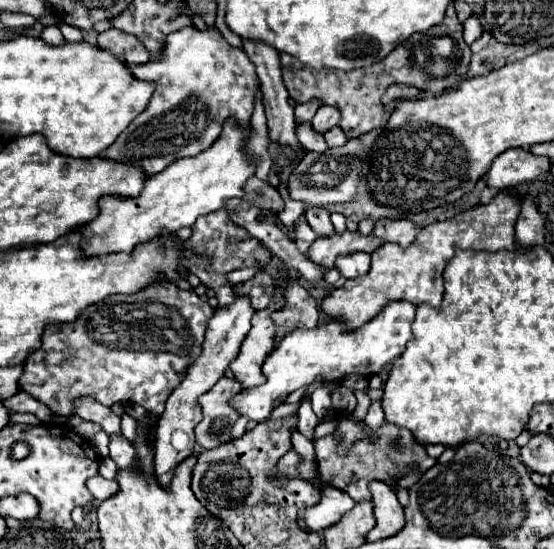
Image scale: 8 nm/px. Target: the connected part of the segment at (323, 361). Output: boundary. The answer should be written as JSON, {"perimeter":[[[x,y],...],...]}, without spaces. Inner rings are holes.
{"perimeter":[[[388,302],[380,310],[380,314],[376,314],[376,318],[372,318],[370,322],[366,322],[366,326],[360,326],[358,330],[346,330],[340,318],[330,318],[322,326],[288,332],[262,366],[266,382],[256,388],[242,390],[238,396],[234,396],[232,406],[250,420],[262,422],[268,418],[272,408],[276,408],[290,392],[302,386],[314,382],[334,382],[344,374],[378,374],[384,366],[388,366],[406,350],[406,342],[412,338],[410,326],[414,314],[416,306],[410,302]]]}

